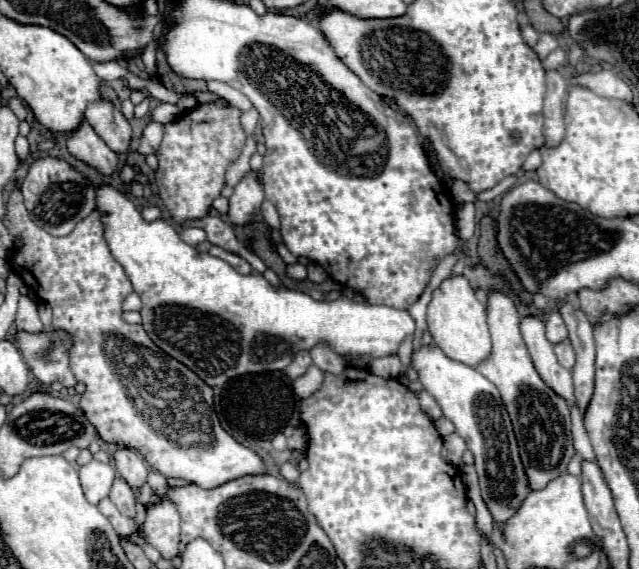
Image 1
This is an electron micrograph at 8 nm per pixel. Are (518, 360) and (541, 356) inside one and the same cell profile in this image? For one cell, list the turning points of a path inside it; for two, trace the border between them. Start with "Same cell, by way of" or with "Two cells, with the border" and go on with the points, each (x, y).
Two cells, with the border (521, 319), (520, 332), (536, 372), (571, 407)

